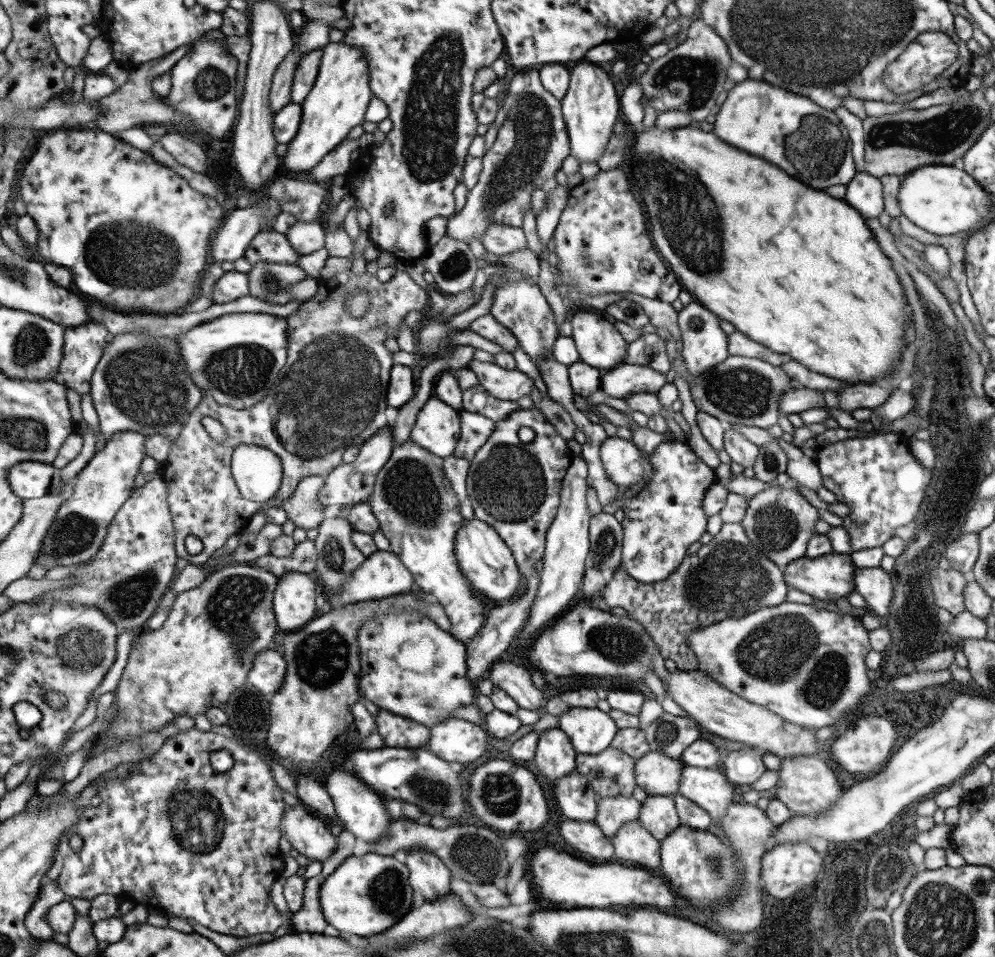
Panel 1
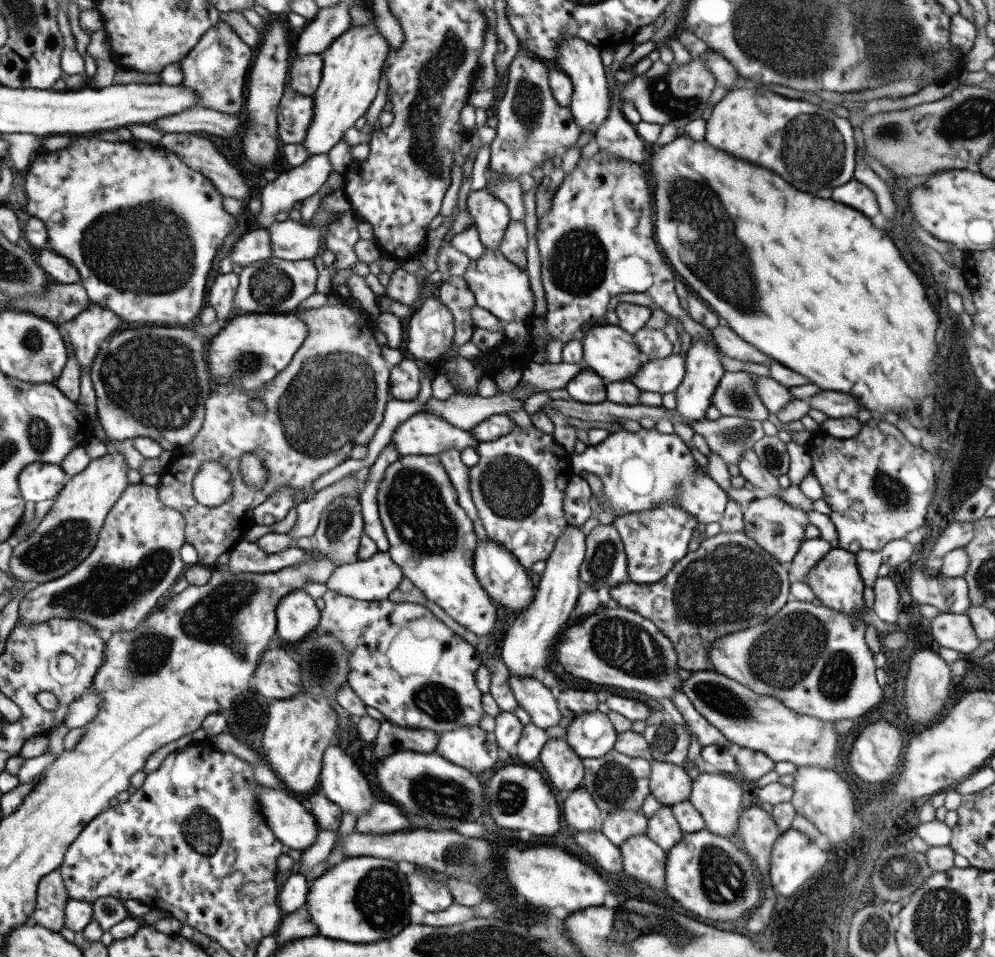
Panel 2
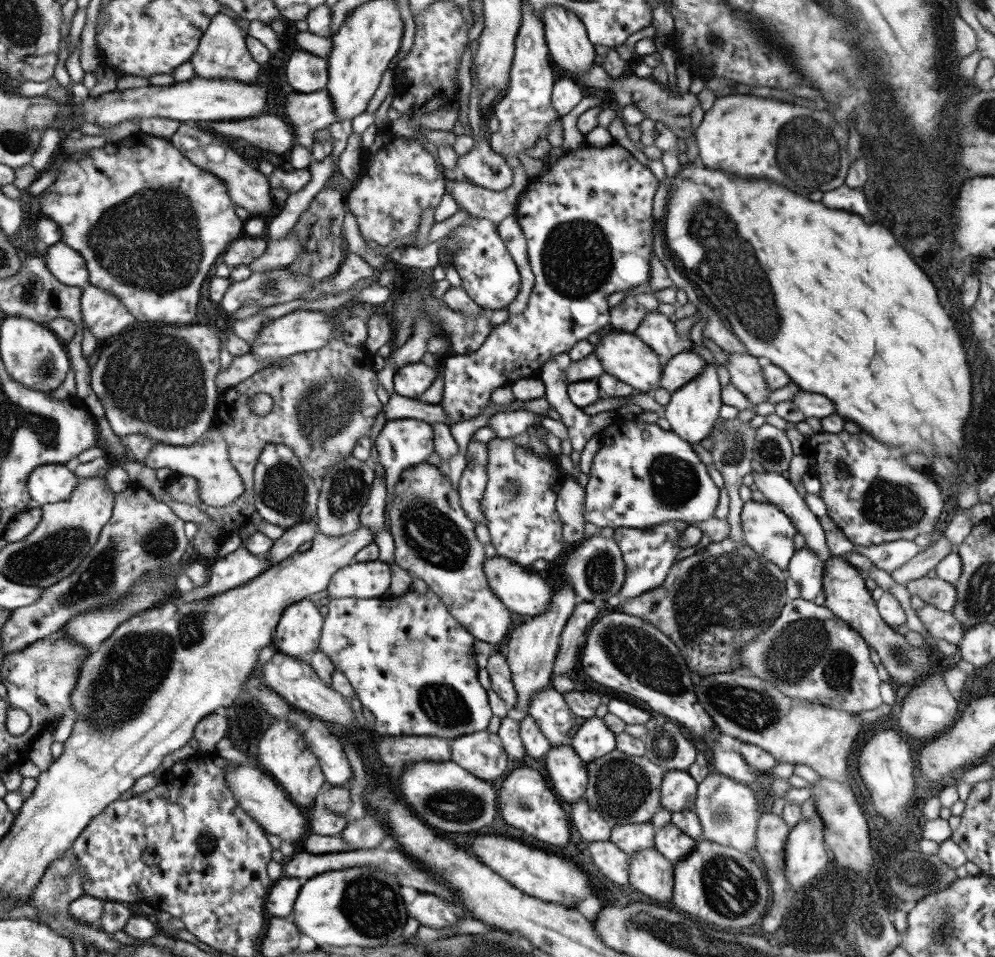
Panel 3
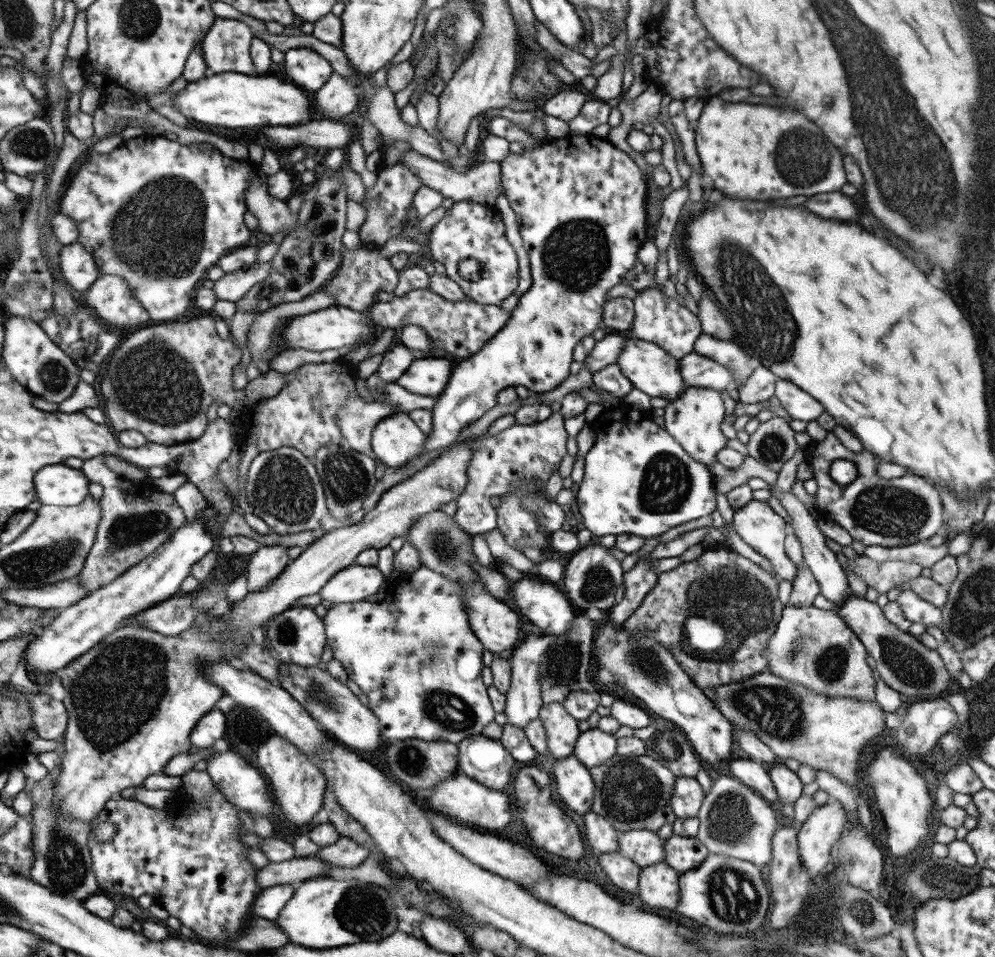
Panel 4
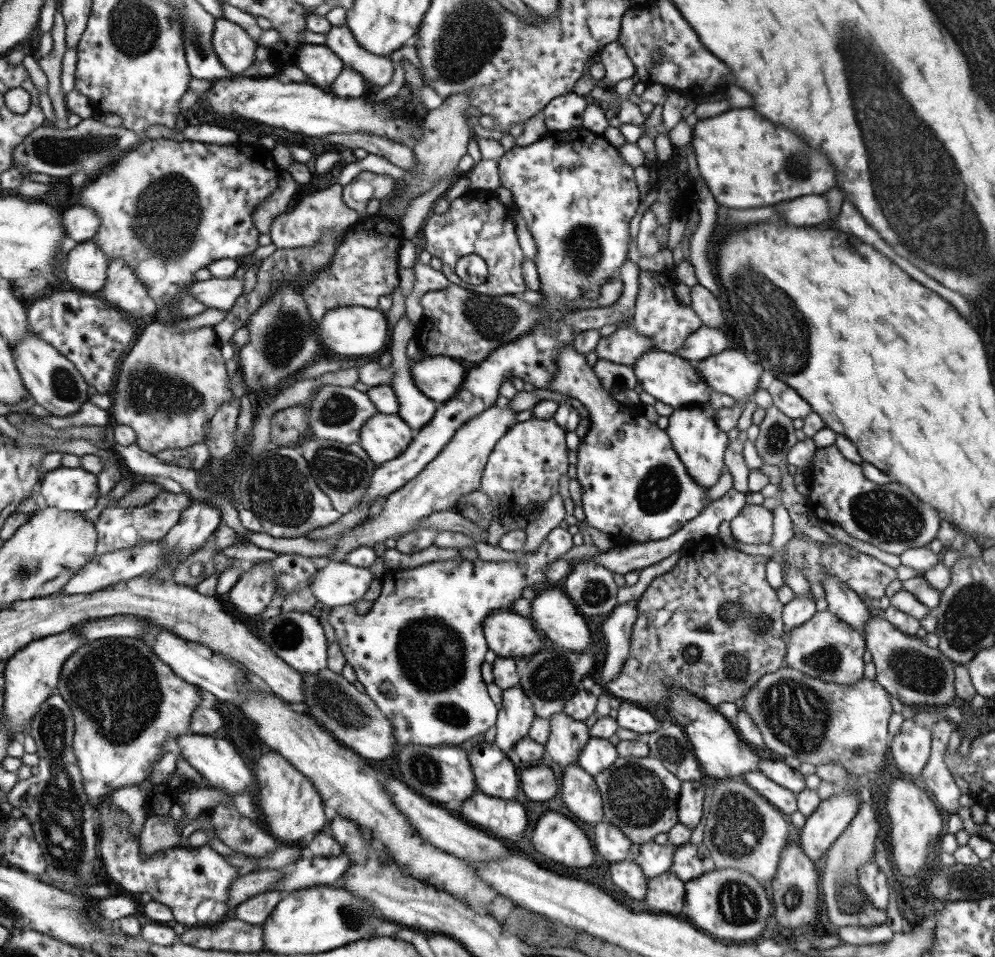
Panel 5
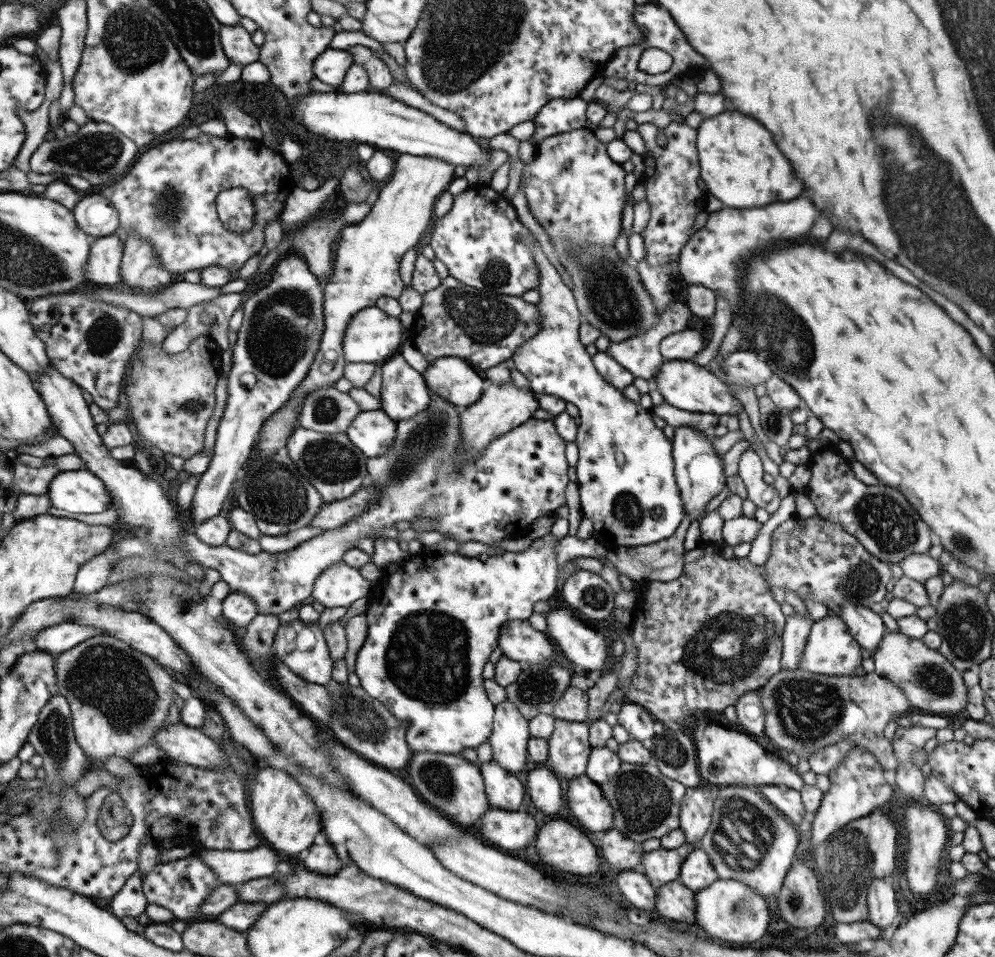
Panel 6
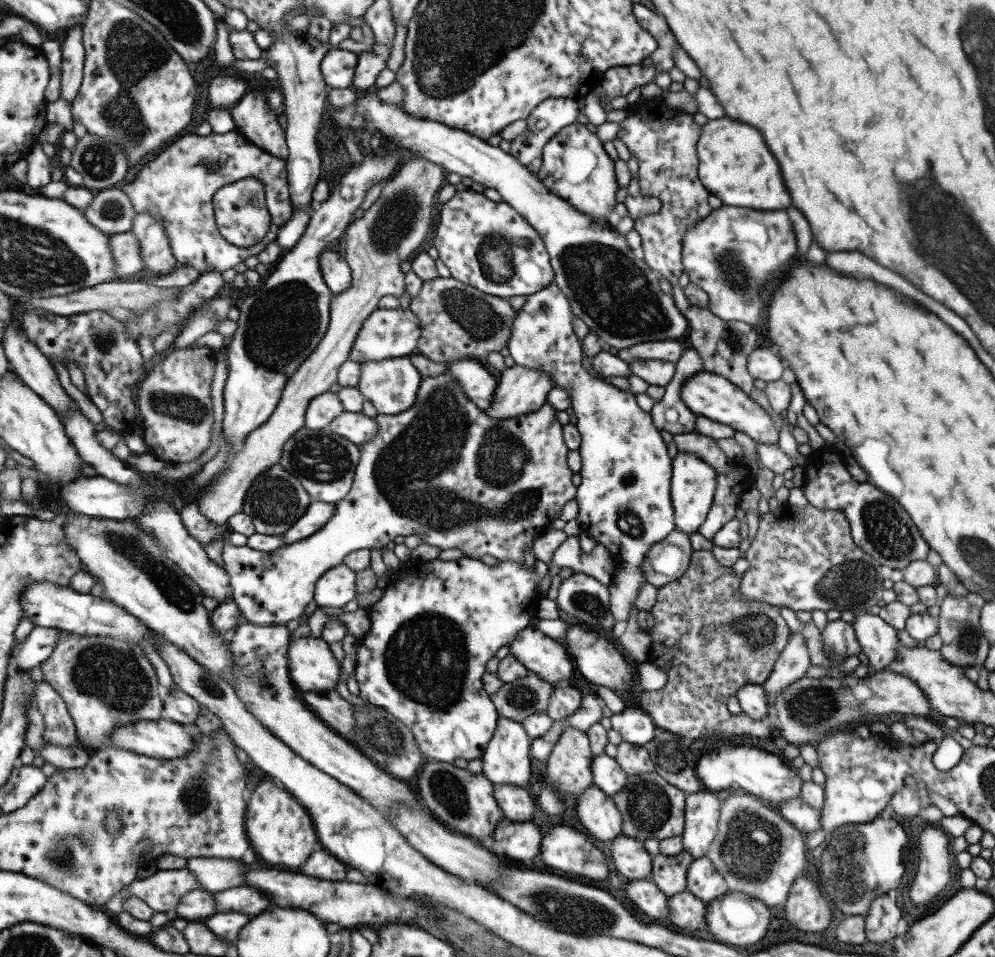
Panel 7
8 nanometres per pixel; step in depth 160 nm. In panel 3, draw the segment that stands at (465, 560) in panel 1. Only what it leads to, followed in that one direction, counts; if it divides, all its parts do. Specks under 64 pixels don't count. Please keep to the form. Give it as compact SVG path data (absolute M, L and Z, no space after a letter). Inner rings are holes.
M498 555L485 558L483 573L489 583L491 593L505 605L507 610L511 613L516 612L523 619L541 614L551 600L551 594L555 594L554 588L551 589L551 586L542 580L536 572Z

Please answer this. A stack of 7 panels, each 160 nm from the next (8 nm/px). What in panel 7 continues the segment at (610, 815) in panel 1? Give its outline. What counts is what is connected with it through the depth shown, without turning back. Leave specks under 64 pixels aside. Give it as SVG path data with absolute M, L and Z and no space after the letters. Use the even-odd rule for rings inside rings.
M681 849L674 855L652 855L650 879L666 896L686 890L686 870L694 858Z

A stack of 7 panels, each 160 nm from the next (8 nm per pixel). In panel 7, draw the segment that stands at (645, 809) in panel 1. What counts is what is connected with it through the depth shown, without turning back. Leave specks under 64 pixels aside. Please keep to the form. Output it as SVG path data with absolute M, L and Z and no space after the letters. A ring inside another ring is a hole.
M707 855L694 858L686 870L686 890L707 904L728 890L724 878L714 869Z

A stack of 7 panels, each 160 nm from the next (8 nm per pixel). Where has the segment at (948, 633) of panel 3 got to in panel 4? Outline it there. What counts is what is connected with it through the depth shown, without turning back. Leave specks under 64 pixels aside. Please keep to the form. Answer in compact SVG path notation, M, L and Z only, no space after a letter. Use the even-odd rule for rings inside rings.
M911 590L901 592L895 601L907 620L919 622L925 627L940 626L942 621L941 609L921 600Z

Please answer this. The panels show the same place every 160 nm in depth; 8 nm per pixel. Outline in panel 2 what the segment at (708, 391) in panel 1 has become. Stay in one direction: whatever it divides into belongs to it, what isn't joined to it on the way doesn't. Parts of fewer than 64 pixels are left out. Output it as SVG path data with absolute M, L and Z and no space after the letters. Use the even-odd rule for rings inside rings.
M724 371L711 395L710 406L714 406L720 416L739 416L759 422L765 420L768 413L756 393L752 374L746 371Z

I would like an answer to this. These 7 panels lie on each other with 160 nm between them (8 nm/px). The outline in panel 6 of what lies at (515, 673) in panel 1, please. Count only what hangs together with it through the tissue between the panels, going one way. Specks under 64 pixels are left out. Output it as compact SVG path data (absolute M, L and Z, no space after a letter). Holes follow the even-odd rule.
M554 719L553 730L546 738L548 751L545 766L566 780L583 775L591 746L587 722Z

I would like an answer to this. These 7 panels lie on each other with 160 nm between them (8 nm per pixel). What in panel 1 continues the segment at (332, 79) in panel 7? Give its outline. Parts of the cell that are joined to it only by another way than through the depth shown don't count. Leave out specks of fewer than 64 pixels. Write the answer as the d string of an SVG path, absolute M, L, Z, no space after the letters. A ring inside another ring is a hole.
M310 50L295 62L290 88L290 103L300 104L305 99L305 96L309 94L318 74L321 54L320 50Z

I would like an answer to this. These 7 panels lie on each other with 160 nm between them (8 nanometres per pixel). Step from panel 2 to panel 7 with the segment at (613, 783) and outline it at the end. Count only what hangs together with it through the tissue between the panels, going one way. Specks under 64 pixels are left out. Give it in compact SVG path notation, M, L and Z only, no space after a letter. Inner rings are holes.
M655 771L626 775L626 785L610 796L621 814L621 832L626 837L643 841L646 838L669 838L681 835L684 825L684 796L676 786L665 782Z

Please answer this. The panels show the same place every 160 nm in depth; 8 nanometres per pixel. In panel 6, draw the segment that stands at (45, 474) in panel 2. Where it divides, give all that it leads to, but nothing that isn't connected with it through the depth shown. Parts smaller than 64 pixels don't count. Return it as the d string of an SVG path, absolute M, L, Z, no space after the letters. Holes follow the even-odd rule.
M89 469L60 471L48 495L55 509L73 514L99 514L116 508L106 484Z

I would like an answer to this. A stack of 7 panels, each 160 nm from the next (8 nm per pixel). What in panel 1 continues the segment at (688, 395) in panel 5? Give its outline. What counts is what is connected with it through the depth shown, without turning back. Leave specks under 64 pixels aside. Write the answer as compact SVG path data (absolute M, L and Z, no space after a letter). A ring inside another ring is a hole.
M574 310L568 320L571 322L573 340L579 361L599 369L611 370L624 362L627 343L619 332L603 316L591 312Z

